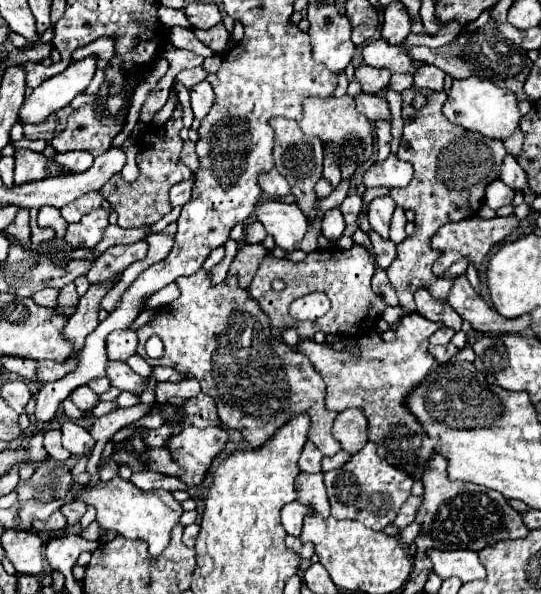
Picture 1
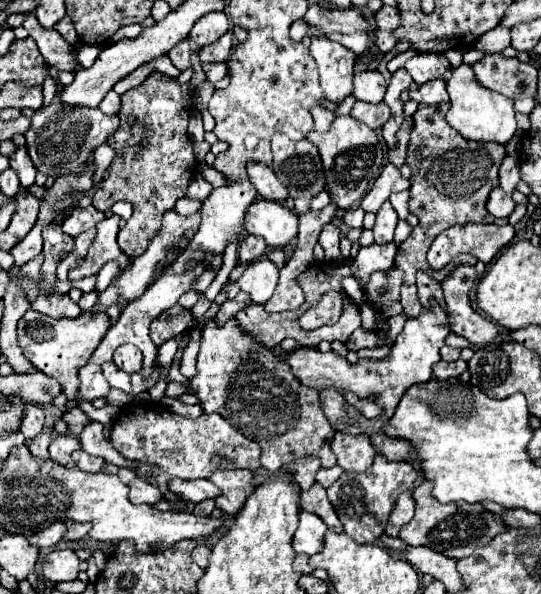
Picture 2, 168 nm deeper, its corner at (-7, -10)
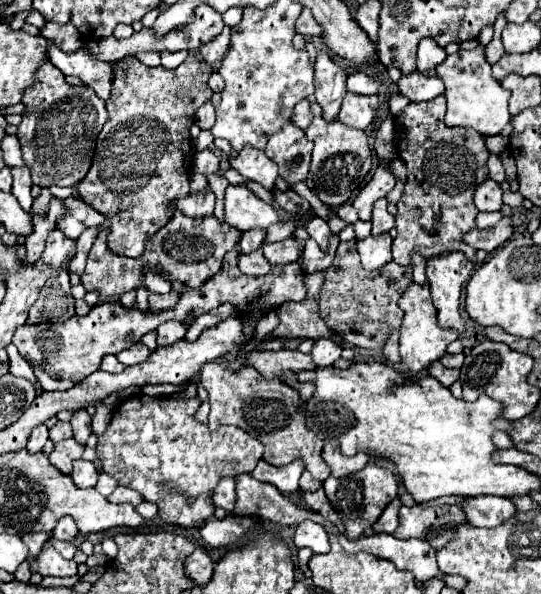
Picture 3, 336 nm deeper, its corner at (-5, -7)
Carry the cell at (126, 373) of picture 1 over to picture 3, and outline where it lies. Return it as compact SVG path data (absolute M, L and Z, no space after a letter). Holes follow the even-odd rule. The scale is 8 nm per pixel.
M105 356L103 358L103 362L101 362L101 370L105 370L105 372L123 372L125 370L125 366L115 358L115 356Z

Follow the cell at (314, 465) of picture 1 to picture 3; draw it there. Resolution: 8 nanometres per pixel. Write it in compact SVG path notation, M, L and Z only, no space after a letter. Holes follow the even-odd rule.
M261 460L251 474L261 482L275 484L281 492L297 492L303 470L305 470L303 460L293 460L293 464L287 466L271 466L265 460Z

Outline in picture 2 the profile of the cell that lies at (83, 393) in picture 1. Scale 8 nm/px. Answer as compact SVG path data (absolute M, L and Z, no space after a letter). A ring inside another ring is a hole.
M73 407L71 411L67 411L67 413L63 415L63 421L67 423L67 427L69 427L69 431L71 431L73 435L79 435L79 431L83 431L85 423L89 421L89 417L87 417L81 409Z

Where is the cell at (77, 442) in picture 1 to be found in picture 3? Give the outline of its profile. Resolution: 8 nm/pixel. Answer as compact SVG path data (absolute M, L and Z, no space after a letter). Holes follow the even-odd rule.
M73 460L73 472L71 472L71 478L73 482L79 486L79 488L91 488L97 484L97 468L89 462L89 460Z

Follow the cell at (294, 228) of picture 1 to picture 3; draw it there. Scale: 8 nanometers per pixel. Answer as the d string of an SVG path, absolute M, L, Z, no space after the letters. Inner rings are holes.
M229 186L225 190L225 222L245 232L253 228L267 230L281 218L271 204L265 204L245 186Z

